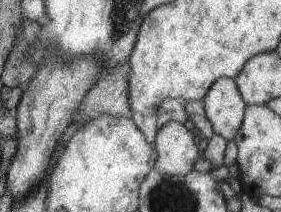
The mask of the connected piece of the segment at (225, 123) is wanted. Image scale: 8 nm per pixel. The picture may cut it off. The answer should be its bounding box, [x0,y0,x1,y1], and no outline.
[203,77,246,143]

